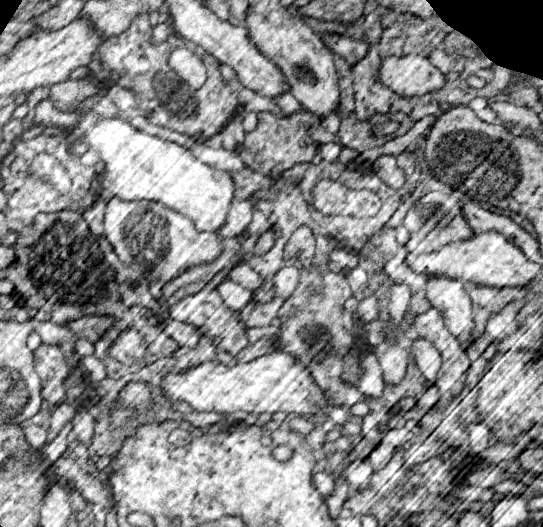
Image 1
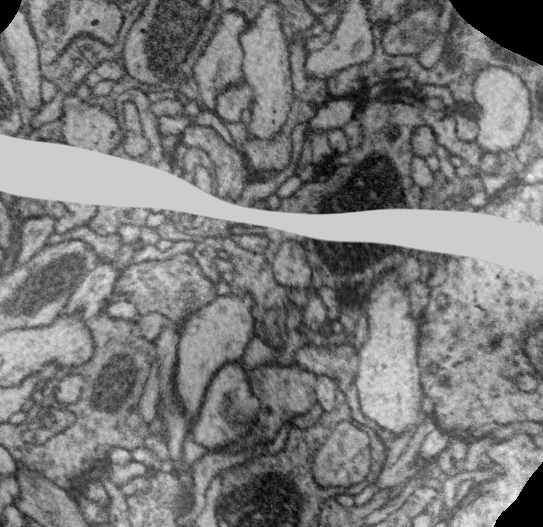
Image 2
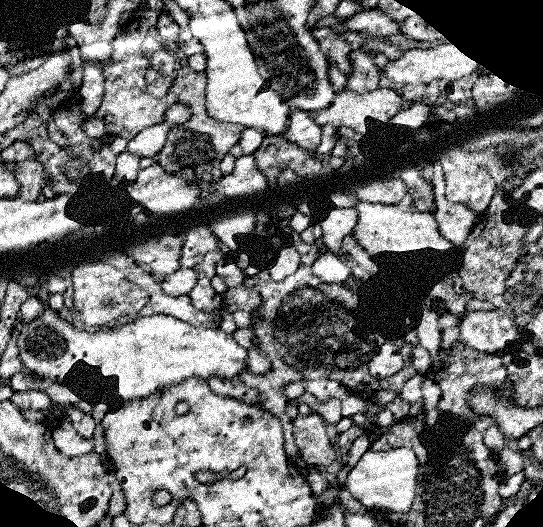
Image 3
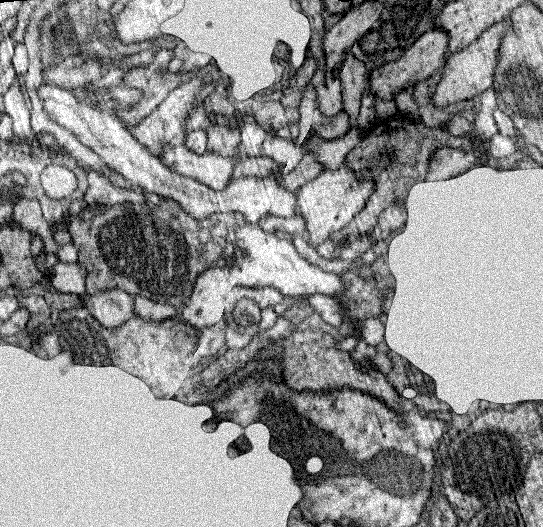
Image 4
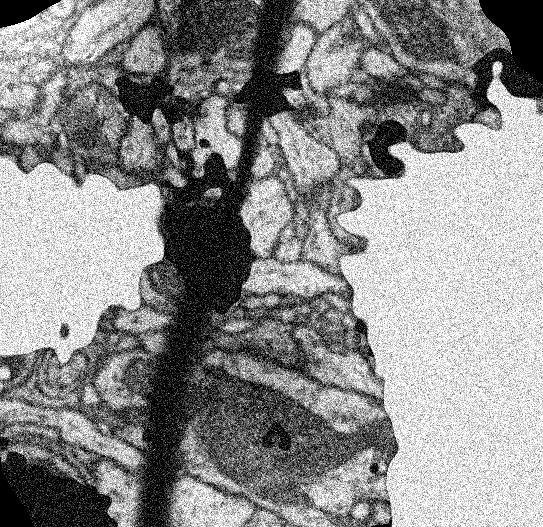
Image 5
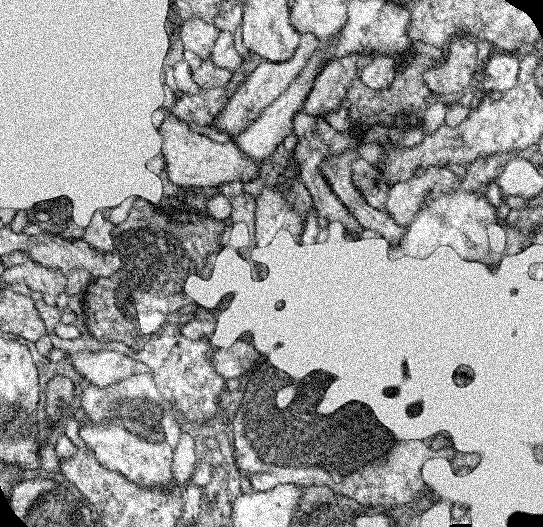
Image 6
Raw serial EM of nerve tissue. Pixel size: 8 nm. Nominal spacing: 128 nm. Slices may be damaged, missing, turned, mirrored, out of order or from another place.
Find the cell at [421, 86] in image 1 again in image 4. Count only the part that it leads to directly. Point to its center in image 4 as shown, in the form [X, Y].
[164, 126]

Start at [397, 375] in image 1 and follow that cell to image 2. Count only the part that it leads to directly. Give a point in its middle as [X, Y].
[353, 135]

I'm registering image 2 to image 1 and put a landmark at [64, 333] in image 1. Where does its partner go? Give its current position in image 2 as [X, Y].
[336, 512]

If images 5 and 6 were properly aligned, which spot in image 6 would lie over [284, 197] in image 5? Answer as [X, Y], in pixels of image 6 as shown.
[296, 189]

